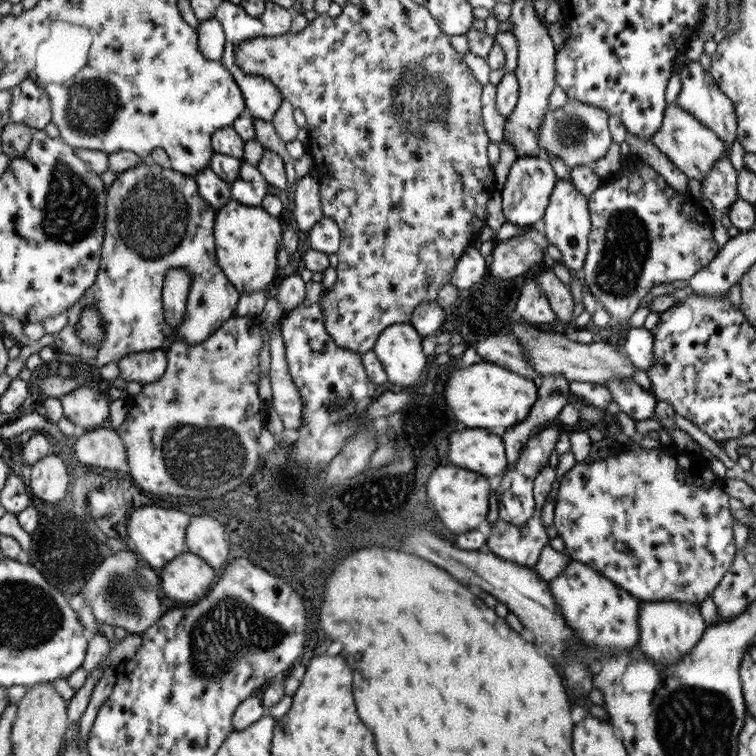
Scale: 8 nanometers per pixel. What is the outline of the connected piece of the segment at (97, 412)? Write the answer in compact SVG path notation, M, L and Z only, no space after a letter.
M79 385L59 399L63 416L68 418L78 431L106 425L109 399L98 389Z

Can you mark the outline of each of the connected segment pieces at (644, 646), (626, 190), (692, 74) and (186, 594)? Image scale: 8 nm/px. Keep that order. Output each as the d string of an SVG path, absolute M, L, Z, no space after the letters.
M679 601L638 602L637 627L639 627L639 650L647 658L647 668L657 663L659 667L671 667L701 640L707 624L699 615L696 603Z
M641 162L623 168L610 177L613 188L597 187L588 198L590 229L586 255L578 275L595 301L603 304L611 320L625 325L653 286L675 280L688 281L693 274L709 264L718 251L712 237L712 218L686 194L675 192L651 167Z
M689 61L680 68L678 74L681 80L681 90L674 104L705 125L705 128L712 130L724 142L725 152L729 152L731 143L736 140L736 116L732 102L721 93L715 81L698 62Z
M189 551L171 559L157 573L159 591L179 603L198 601L218 577L218 572L207 562Z

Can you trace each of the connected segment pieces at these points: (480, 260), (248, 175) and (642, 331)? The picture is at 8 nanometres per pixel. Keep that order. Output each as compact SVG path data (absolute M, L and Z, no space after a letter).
M470 244L457 259L449 283L458 290L471 288L486 272L484 257Z
M242 162L237 178L230 183L230 198L245 206L257 207L268 194L267 186L268 182L256 166Z
M630 327L623 334L619 348L628 356L632 365L639 370L647 370L653 363L652 334L644 327Z

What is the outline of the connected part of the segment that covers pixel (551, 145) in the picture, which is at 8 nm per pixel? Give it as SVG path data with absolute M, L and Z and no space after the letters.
M573 99L569 100L569 102L565 101L563 106L559 108L545 111L541 124L536 132L536 139L539 147L543 149L544 157L546 155L555 155L555 157L563 161L563 164L569 170L577 165L592 166L597 159L607 153L607 150L613 143L610 132L608 131L608 114L596 106Z

